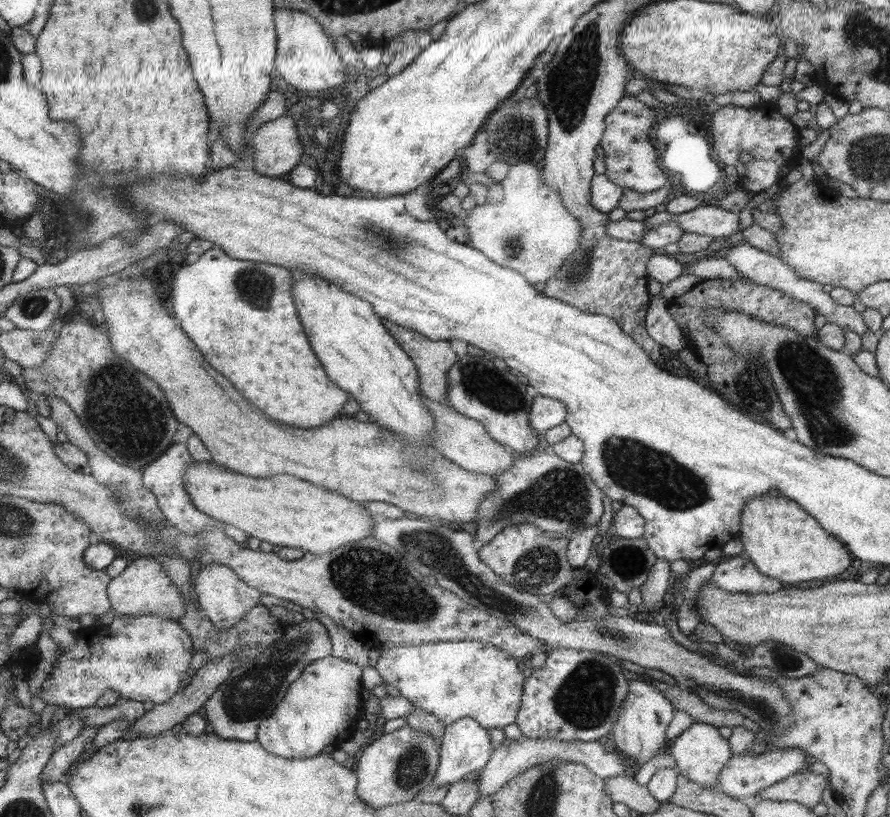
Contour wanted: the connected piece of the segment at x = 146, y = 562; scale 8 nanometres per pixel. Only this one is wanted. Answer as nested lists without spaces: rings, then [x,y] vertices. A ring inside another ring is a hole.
[[[149,557],[136,558],[127,565],[117,578],[113,578],[108,592],[112,608],[118,616],[149,614],[149,616],[177,621],[186,612],[179,588],[168,577],[166,570],[155,559]]]

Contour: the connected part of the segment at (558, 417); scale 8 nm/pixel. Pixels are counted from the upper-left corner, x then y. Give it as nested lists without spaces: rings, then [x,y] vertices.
[[[539,394],[532,397],[532,402],[529,425],[536,435],[543,435],[546,430],[564,422],[567,409],[563,402]]]

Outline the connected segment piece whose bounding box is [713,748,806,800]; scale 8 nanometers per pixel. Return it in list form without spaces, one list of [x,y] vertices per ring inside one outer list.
[[[769,748],[767,752],[754,755],[733,755],[728,764],[722,768],[718,776],[718,782],[713,788],[723,791],[732,797],[743,799],[749,796],[755,796],[758,790],[761,790],[767,785],[772,785],[774,782],[779,782],[782,778],[792,775],[793,773],[806,770],[804,763],[805,753],[799,748],[793,750]]]

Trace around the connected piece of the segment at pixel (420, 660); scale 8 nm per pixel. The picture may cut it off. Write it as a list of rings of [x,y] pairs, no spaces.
[[[433,642],[421,646],[399,646],[380,651],[375,667],[379,677],[387,685],[398,690],[398,694],[406,698],[414,707],[436,716],[445,726],[465,717],[477,721],[479,726],[489,728],[503,728],[514,722],[518,714],[521,696],[523,674],[517,668],[515,657],[509,656],[495,646],[487,643],[467,642]]]

